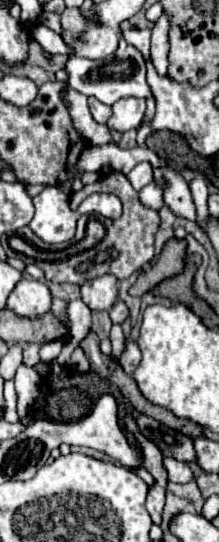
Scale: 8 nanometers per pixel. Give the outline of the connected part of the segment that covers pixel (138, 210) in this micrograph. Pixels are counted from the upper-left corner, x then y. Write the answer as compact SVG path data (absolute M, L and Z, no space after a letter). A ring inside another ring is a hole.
M110 171L110 173L102 175L94 185L82 187L82 191L78 191L78 193L72 195L70 207L76 209L84 197L88 197L92 193L98 193L98 191L112 193L112 195L116 195L122 201L124 211L122 211L120 219L104 219L106 237L94 249L86 249L80 255L74 255L74 257L70 257L66 261L60 261L60 269L56 269L56 271L44 271L44 275L46 275L48 281L82 285L88 279L102 277L106 273L110 273L118 281L122 281L122 279L130 277L132 273L142 271L152 261L152 257L156 253L156 249L154 249L154 237L156 237L158 229L160 229L160 215L158 215L158 211L142 205L140 199L138 199L138 191L132 189L130 181L122 173L118 173L118 171Z

